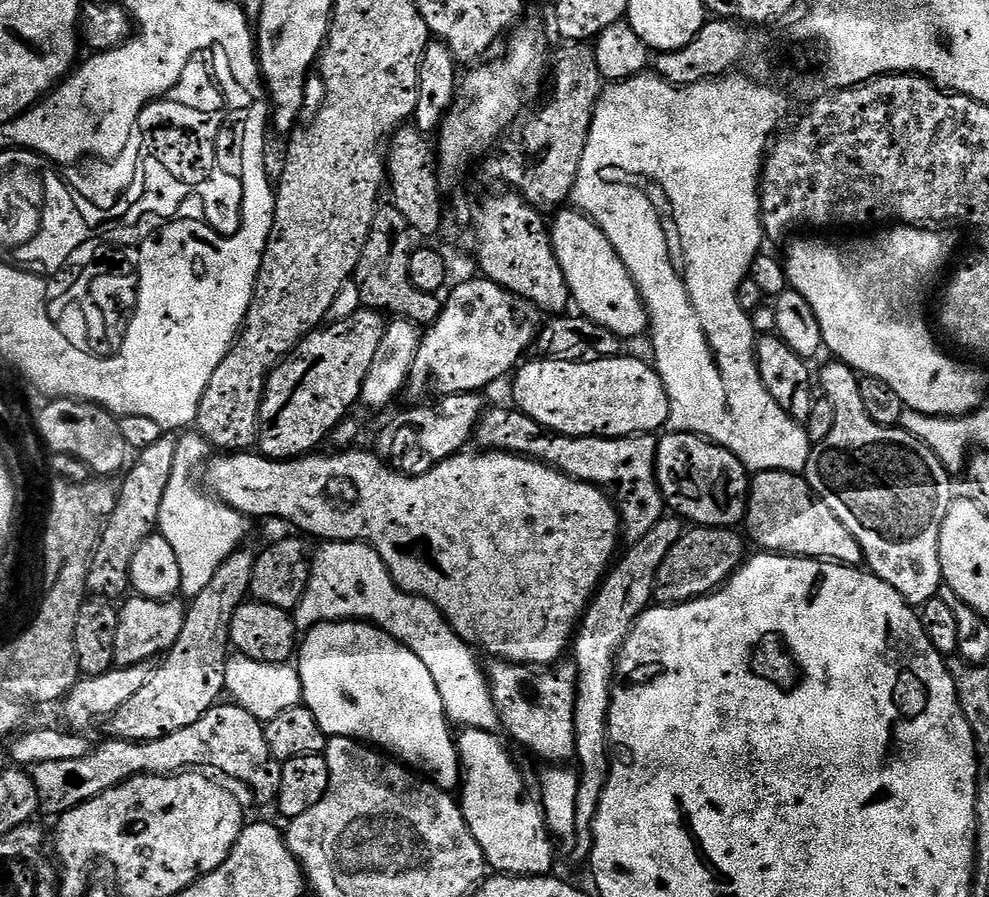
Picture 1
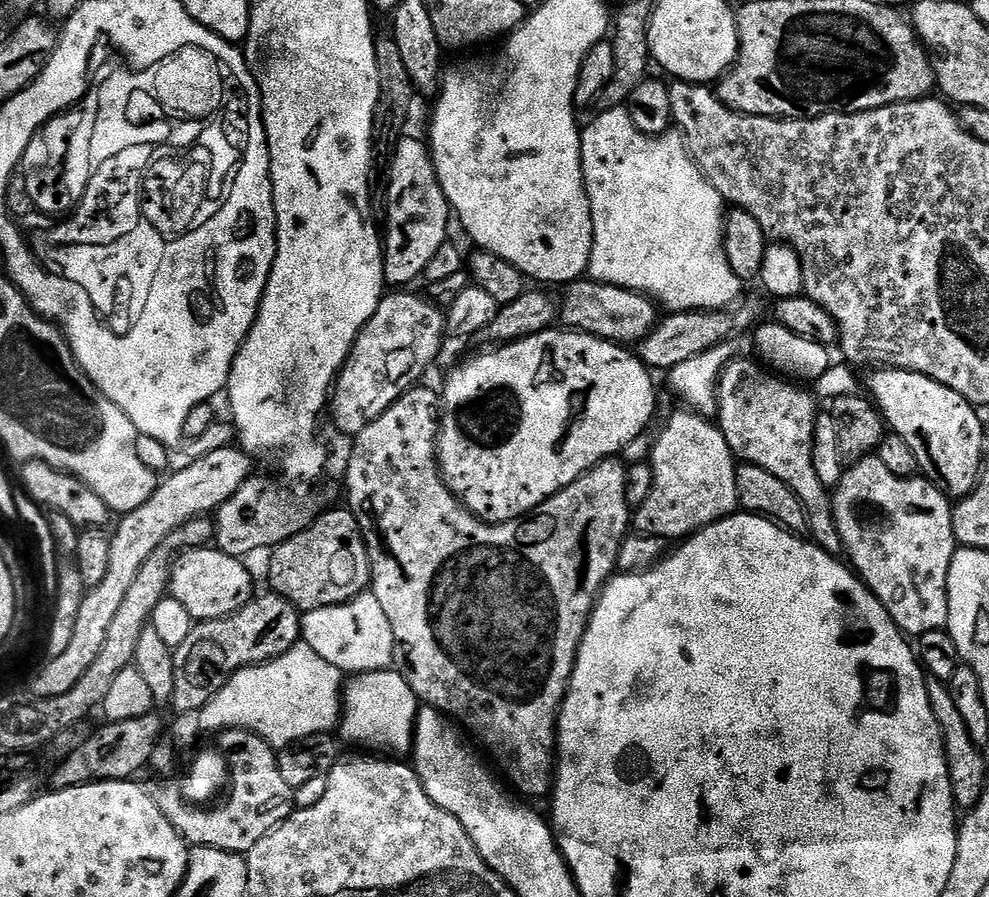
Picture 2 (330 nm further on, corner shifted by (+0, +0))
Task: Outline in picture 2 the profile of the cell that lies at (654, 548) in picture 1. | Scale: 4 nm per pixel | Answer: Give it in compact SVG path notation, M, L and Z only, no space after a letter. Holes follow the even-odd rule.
M680 411L684 412L674 413L661 426L656 440L654 436L651 441L652 485L650 486L650 494L646 494L646 502L642 502L634 512L634 528L639 535L657 536L669 542L683 541L694 535L698 529L733 515L740 502L736 489L738 464L719 427L709 417L701 416L699 412Z

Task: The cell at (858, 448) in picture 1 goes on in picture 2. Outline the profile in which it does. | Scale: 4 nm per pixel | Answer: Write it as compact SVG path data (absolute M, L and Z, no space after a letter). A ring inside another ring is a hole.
M879 455L862 458L857 464L845 467L842 478L831 489L834 522L844 543L844 552L852 555L851 567L868 589L882 602L890 618L901 632L915 638L947 629L948 575L950 562L958 547L952 533L953 505L949 497L932 485L927 478L890 474Z

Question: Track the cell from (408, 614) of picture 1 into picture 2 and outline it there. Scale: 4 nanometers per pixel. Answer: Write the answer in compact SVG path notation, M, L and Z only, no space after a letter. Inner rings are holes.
M371 591L362 592L344 604L303 613L302 640L314 650L314 654L322 654L330 666L338 666L342 674L383 672L394 664L394 630L390 630L390 618L386 618L378 598Z

